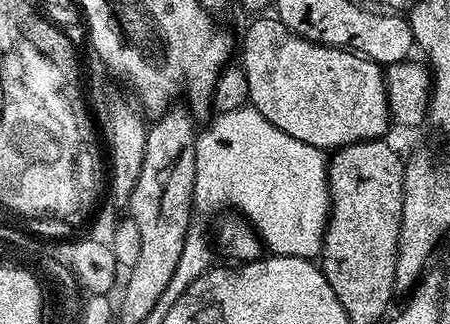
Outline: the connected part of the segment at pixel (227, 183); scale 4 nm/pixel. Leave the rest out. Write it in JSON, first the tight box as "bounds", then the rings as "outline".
{"bounds":[194,107,330,259],"outline":[[[252,107],[228,111],[227,113],[218,113],[215,121],[205,130],[199,132],[198,142],[196,143],[196,179],[194,180],[194,208],[200,214],[202,213],[218,213],[221,209],[226,209],[231,205],[235,214],[241,215],[249,224],[253,225],[263,246],[271,254],[280,257],[305,257],[314,259],[321,254],[322,240],[326,234],[326,227],[330,219],[330,175],[328,172],[328,157],[325,152],[316,147],[312,147],[308,143],[300,143],[300,139],[292,139],[292,135],[288,135],[284,131],[280,131],[280,127],[276,127],[272,123],[268,123],[268,119],[264,119],[264,115],[260,115],[260,111],[256,111]]]}

